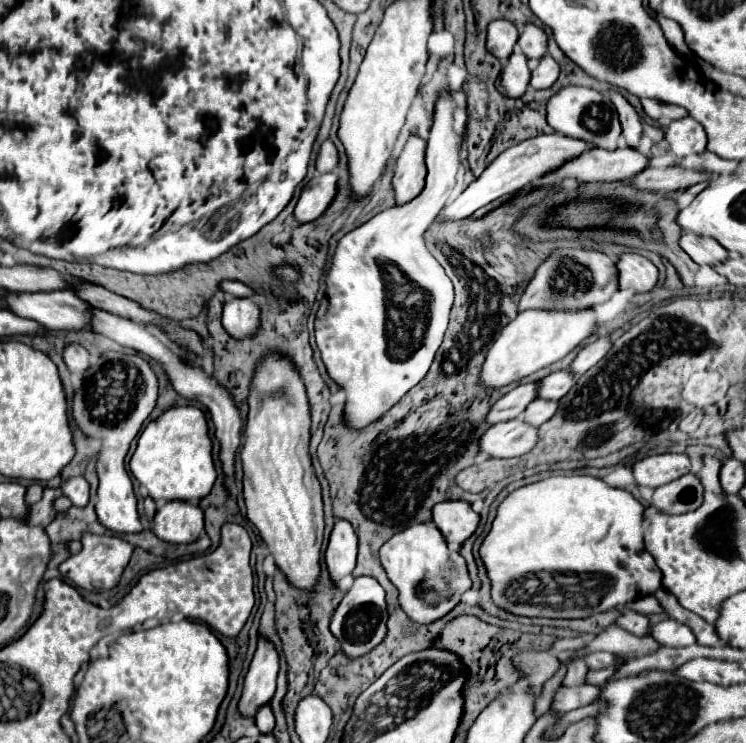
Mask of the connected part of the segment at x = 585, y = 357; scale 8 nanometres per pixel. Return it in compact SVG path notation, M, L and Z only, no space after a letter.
M599 338L599 340L595 340L595 342L587 344L587 346L577 354L577 358L571 362L569 372L573 372L575 378L581 376L581 374L585 374L591 366L595 366L595 364L609 352L609 348L611 348L609 338Z

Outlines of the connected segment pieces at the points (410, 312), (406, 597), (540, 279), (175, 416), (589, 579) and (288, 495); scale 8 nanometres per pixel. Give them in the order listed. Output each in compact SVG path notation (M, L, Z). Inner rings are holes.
M451 90L439 92L433 126L427 136L427 184L421 196L405 206L393 206L345 234L325 278L327 290L315 320L315 340L329 376L347 394L345 418L353 428L363 428L377 420L427 374L447 330L453 284L443 266L425 248L423 234L435 222L457 184L461 142L467 138L467 130L461 134L455 130L453 114L459 108L461 104L455 102ZM389 264L397 266L407 280L421 288L421 300L395 300L391 278L387 276Z
M417 524L397 532L381 546L381 564L387 578L399 590L399 606L417 624L431 624L459 604L459 596L471 588L465 560L451 552L433 524Z
M557 248L537 268L525 294L521 296L519 310L525 308L585 308L603 304L619 288L619 274L615 258L603 252L585 248Z
M181 406L169 408L157 420L151 420L139 436L129 468L155 502L205 498L217 480L205 414L195 406Z
M553 476L553 478L545 478L541 482L535 482L535 484L527 484L523 488L517 488L501 502L501 506L497 510L497 518L493 520L493 526L479 548L481 560L487 566L487 574L493 584L491 596L495 600L495 604L499 608L505 608L505 610L519 614L519 616L587 618L587 616L593 616L599 612L621 608L623 604L635 602L643 596L655 594L661 588L661 570L657 568L657 564L645 544L645 516L643 514L645 514L645 506L633 494L629 494L627 490L613 488L613 486L605 484L601 478L593 478L593 476Z
M269 356L261 368L257 368L257 376L253 378L251 396L249 396L249 418L245 426L245 446L241 450L243 460L243 494L247 506L249 522L259 530L261 540L267 544L269 554L275 560L275 566L283 572L287 582L303 592L311 592L317 588L321 578L321 542L323 542L323 502L321 502L321 486L313 472L309 458L309 404L305 396L305 386L297 376L295 366L281 358Z

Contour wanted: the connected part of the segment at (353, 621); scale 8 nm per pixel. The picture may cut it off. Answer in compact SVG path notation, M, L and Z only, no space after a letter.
M359 576L355 578L349 592L339 602L333 620L331 632L337 636L341 648L347 656L363 656L373 650L385 638L385 622L387 622L387 606L385 606L385 590L375 578Z

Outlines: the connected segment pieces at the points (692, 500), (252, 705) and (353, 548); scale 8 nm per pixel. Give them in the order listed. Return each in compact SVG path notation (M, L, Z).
M693 472L657 488L653 494L653 506L669 514L691 512L701 502L703 502L703 486Z
M259 636L253 662L245 676L243 696L239 700L241 714L255 716L257 708L273 698L277 672L279 672L279 652L273 642Z
M337 520L331 536L329 536L329 546L325 552L325 564L335 582L339 582L343 576L351 574L353 564L357 556L357 536L347 520Z

